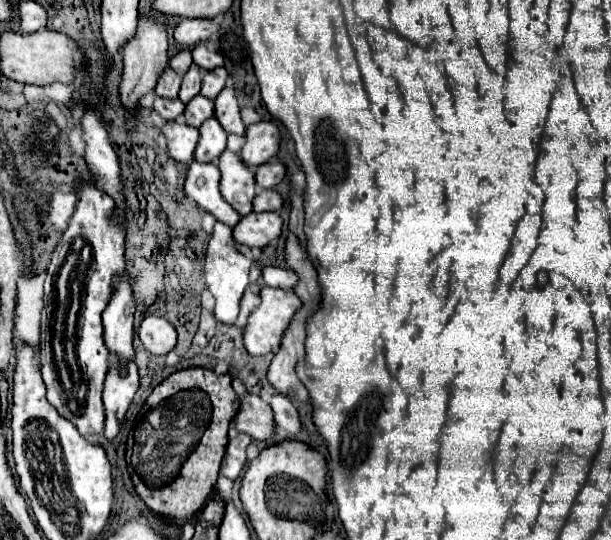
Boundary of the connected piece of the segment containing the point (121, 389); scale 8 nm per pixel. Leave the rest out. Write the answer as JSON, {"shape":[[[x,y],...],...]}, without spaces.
{"shape":[[[131,362],[131,368],[127,376],[121,376],[115,372],[115,368],[109,370],[107,380],[105,380],[105,390],[103,390],[103,404],[105,404],[105,438],[113,440],[119,430],[121,422],[125,418],[125,412],[131,406],[131,400],[139,388],[139,374],[135,362]]]}

